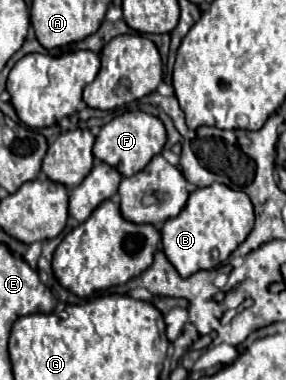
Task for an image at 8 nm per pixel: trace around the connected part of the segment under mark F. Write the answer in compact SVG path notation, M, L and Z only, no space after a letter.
M133 111L133 113L123 113L101 127L93 147L93 155L99 161L115 165L115 169L119 169L123 177L131 177L141 169L145 169L145 165L155 155L161 153L161 149L165 147L165 141L167 141L167 131L159 117L153 117L143 111Z

